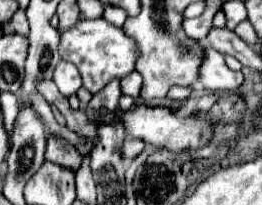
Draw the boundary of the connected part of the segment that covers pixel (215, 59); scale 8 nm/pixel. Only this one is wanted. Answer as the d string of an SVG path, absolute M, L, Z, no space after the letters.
M204 53L198 69L198 79L210 91L236 91L244 83L242 71L232 71L226 67L220 53Z

